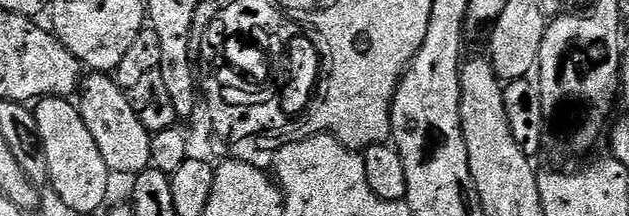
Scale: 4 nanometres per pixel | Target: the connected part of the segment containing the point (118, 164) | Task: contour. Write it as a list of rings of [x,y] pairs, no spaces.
[[[90,72],[82,80],[77,110],[81,113],[83,123],[87,123],[87,131],[95,138],[95,144],[103,154],[103,163],[107,163],[110,174],[129,173],[136,175],[150,168],[151,134],[143,123],[139,123],[139,115],[127,103],[127,95],[118,87],[116,80],[107,73]]]

